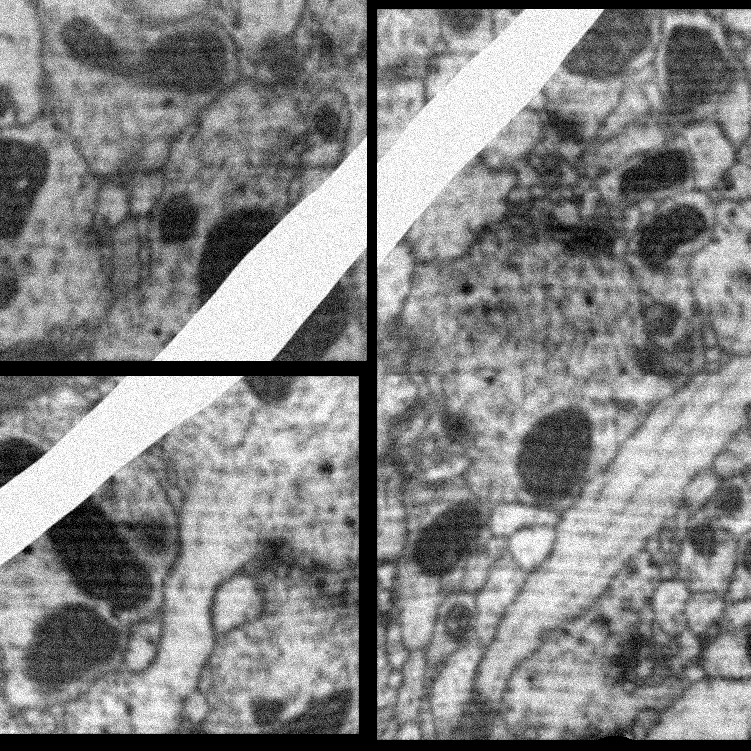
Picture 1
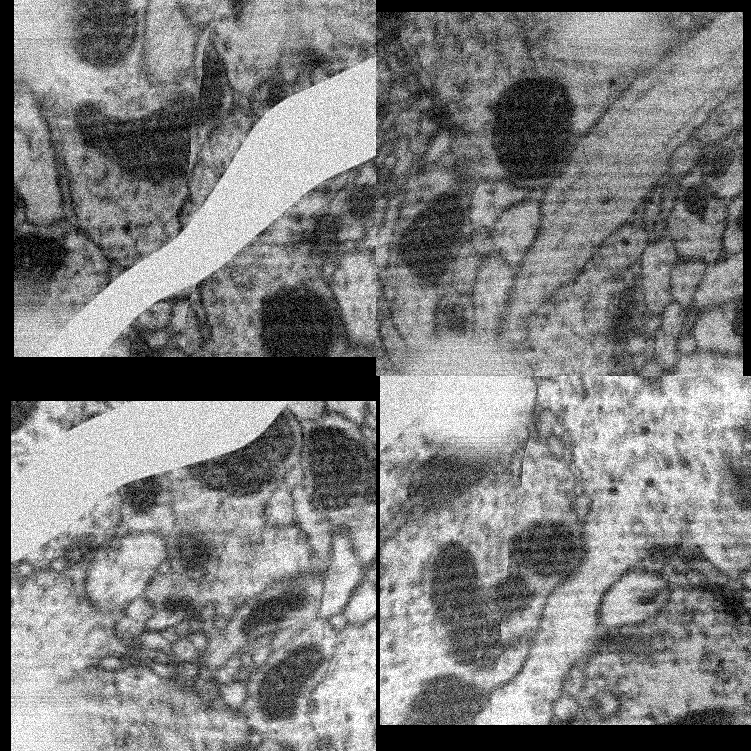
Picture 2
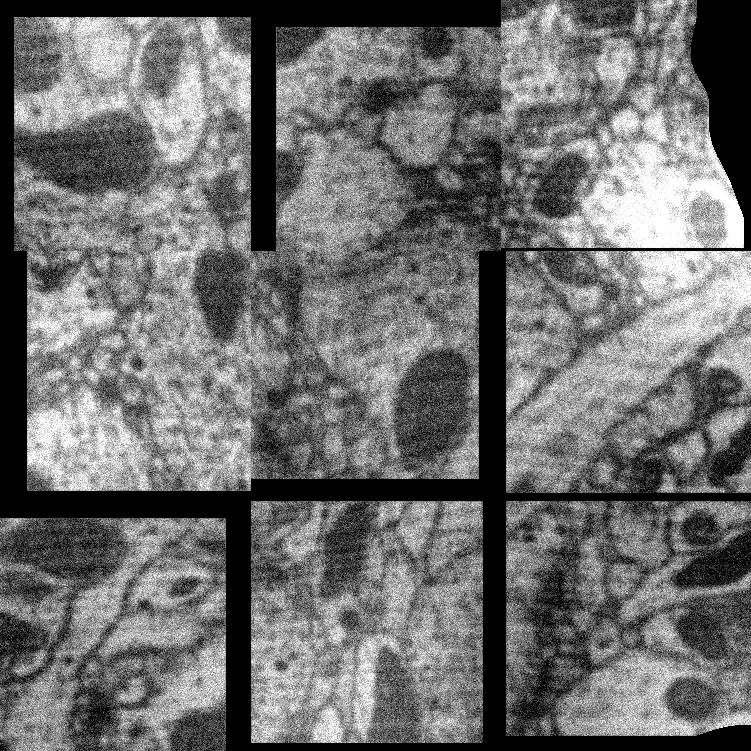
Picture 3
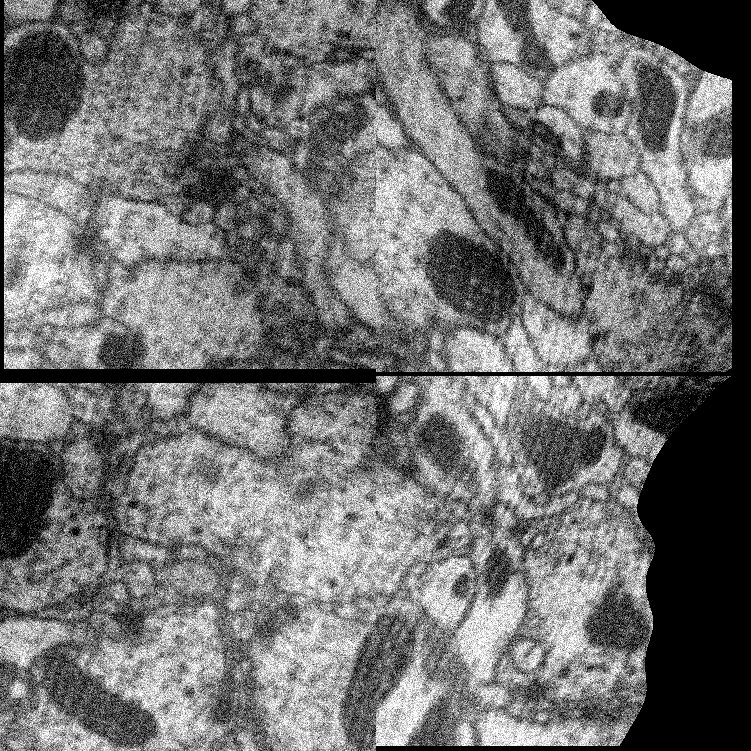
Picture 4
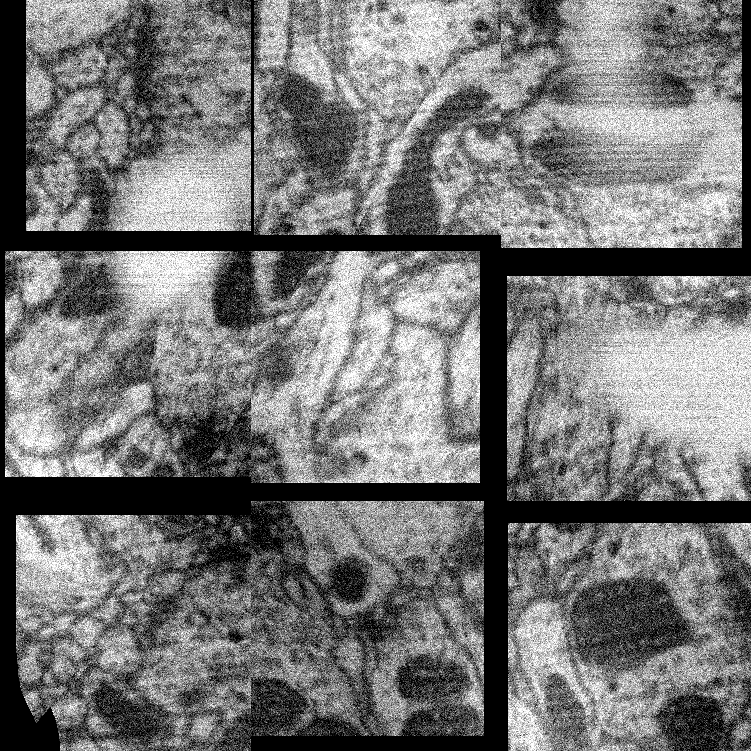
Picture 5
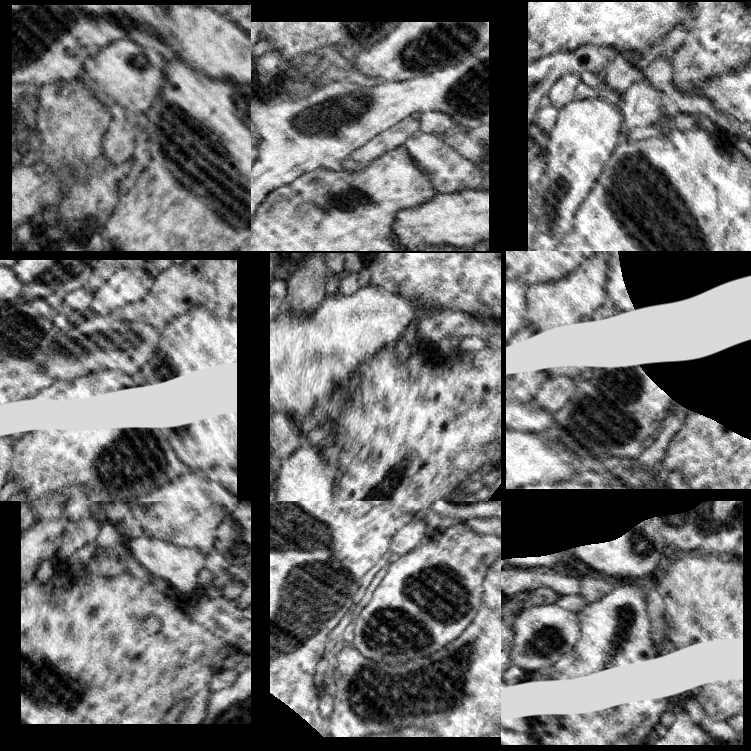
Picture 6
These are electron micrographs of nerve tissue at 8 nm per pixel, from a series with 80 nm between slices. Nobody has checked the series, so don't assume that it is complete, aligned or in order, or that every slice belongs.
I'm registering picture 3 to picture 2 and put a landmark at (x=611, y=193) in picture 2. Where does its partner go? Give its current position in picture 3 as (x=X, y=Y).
(x=532, y=484)

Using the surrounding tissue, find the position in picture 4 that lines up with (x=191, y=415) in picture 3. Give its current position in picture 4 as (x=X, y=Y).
(x=312, y=555)

